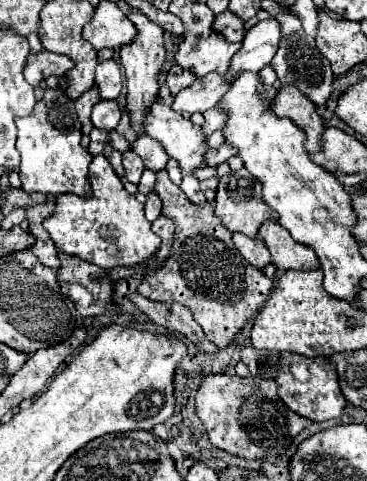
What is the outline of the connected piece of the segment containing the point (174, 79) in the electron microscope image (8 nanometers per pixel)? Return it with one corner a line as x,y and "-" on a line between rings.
173,65
167,71
167,77
165,77
165,83
167,83
167,87
171,89
173,95
177,95
181,89
189,87
193,81
195,81
195,77
191,75
191,71
187,71
187,69
179,67
179,65

